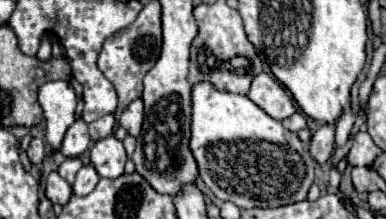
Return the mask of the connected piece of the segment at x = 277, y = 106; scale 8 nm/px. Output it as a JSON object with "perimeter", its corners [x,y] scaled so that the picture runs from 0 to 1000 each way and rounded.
{"perimeter":[[[671,333],[655,361],[640,443],[718,553],[733,553],[769,507],[754,443],[738,416],[738,397],[723,370],[712,370],[707,352],[697,352],[692,333]]]}

